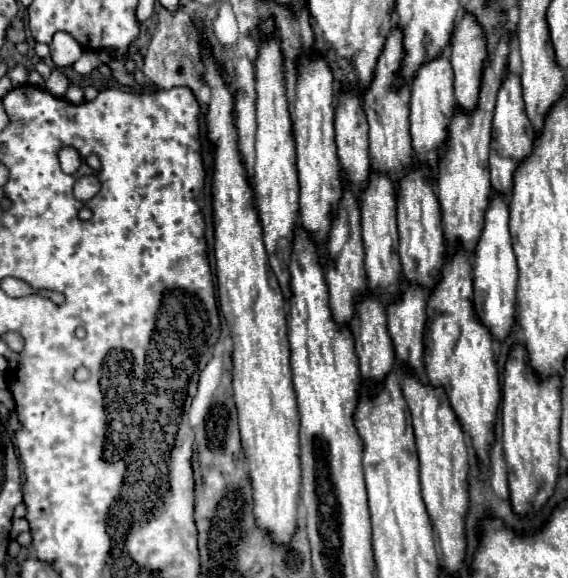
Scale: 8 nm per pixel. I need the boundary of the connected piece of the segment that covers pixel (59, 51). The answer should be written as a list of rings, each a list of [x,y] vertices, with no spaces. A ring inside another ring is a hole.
[[[56,32],[50,42],[50,54],[58,68],[72,66],[82,56],[82,46],[68,32]]]

